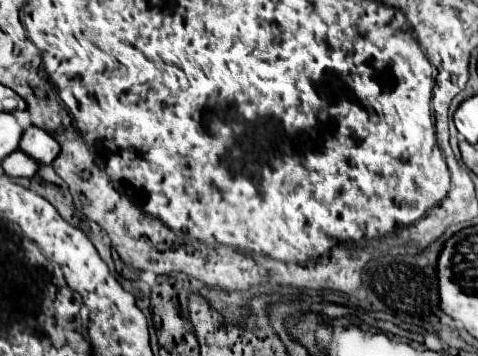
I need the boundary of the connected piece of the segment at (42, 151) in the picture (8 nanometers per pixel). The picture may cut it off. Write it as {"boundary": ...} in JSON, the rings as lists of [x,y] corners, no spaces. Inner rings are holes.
{"boundary":[[[29,125],[25,129],[19,149],[43,165],[51,163],[59,155],[59,143],[55,141],[55,137],[51,137],[51,133],[39,129],[37,125]]]}

